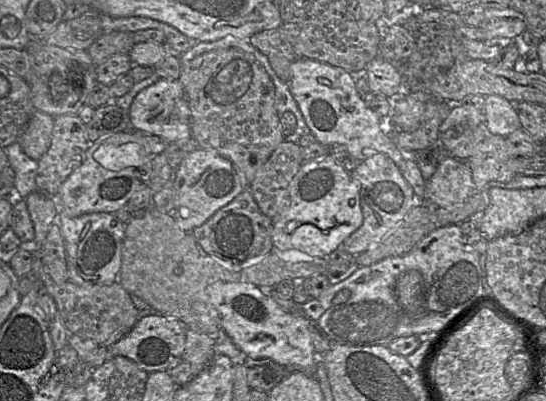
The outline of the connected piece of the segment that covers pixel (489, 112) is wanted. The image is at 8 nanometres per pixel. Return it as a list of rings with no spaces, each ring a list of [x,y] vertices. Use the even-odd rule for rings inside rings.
[[[489,95],[485,98],[484,114],[489,133],[507,137],[521,128],[516,104],[499,95]]]

